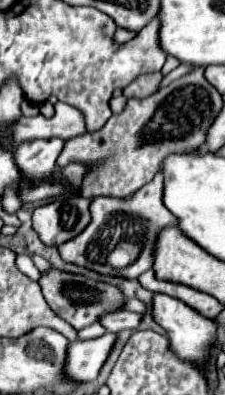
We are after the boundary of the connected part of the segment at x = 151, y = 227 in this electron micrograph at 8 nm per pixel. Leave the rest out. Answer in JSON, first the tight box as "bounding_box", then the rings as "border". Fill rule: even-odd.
{"bounding_box":[58,172,176,278],"border":[[[158,172],[156,178],[152,182],[148,182],[142,190],[138,190],[134,196],[128,198],[114,198],[114,196],[98,196],[92,200],[90,206],[90,214],[92,214],[92,222],[86,226],[84,234],[78,234],[74,240],[68,240],[64,244],[58,246],[60,256],[64,262],[72,262],[76,266],[84,266],[88,270],[94,270],[98,274],[108,274],[108,276],[122,276],[122,278],[138,278],[142,272],[152,268],[152,252],[154,252],[154,242],[158,232],[164,226],[176,226],[176,218],[166,210],[166,206],[162,204],[162,174]],[[136,238],[136,242],[140,244],[140,254],[138,258],[128,264],[122,270],[114,270],[108,264],[108,254],[114,250],[114,246],[120,240],[132,240]]]}

